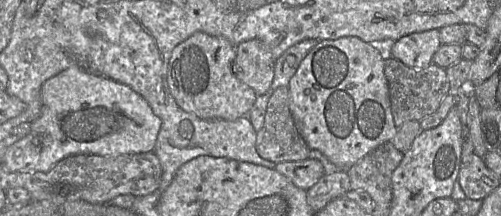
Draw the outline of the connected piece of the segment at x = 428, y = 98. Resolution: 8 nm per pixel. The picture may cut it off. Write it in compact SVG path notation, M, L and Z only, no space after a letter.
M385 55L384 74L389 86L391 111L397 128L408 121L421 121L434 114L445 96L451 92L446 70L434 63L424 69L415 69Z

